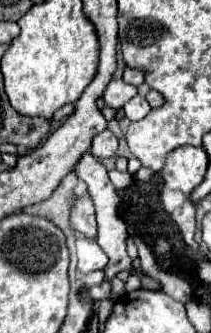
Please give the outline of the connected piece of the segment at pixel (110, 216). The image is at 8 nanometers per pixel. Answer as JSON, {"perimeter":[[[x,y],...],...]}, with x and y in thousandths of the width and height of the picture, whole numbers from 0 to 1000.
{"perimeter":[[[427,453],[398,459],[379,471],[379,483],[360,489],[351,502],[351,520],[370,526],[379,544],[398,544],[417,556],[417,586],[455,622],[455,664],[464,664],[464,712],[455,712],[455,730],[483,742],[483,754],[512,766],[512,796],[493,802],[493,826],[502,838],[540,838],[569,814],[635,814],[626,802],[626,778],[607,772],[597,760],[597,718],[607,718],[607,694],[597,694],[597,676],[588,664],[559,652],[559,580],[540,568],[540,556],[521,550],[512,538],[512,508],[483,495],[483,483],[464,471],[445,471]]]}

